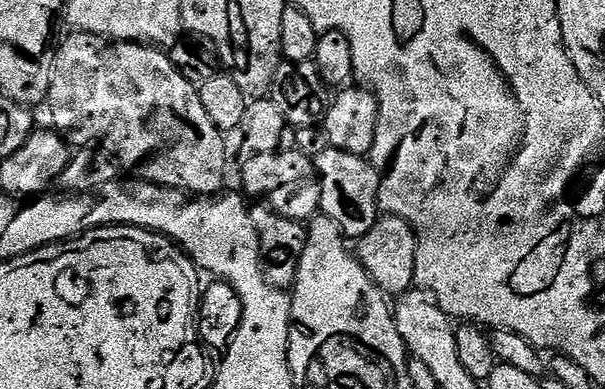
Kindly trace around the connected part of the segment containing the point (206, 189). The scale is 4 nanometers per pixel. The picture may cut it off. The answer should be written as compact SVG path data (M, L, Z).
M74 32L70 37L63 39L58 46L58 57L54 63L54 77L50 87L48 97L48 109L50 116L54 119L53 127L71 145L74 146L97 146L113 154L119 165L126 168L139 180L145 180L148 184L159 184L161 188L173 188L175 192L185 192L194 198L214 198L223 191L222 183L226 180L226 140L227 137L215 126L212 118L204 110L204 102L200 102L198 88L192 82L184 78L176 70L176 66L171 62L169 55L165 51L159 50L153 46L144 44L131 44L129 42L111 42L102 39L101 36L88 34L87 32Z

